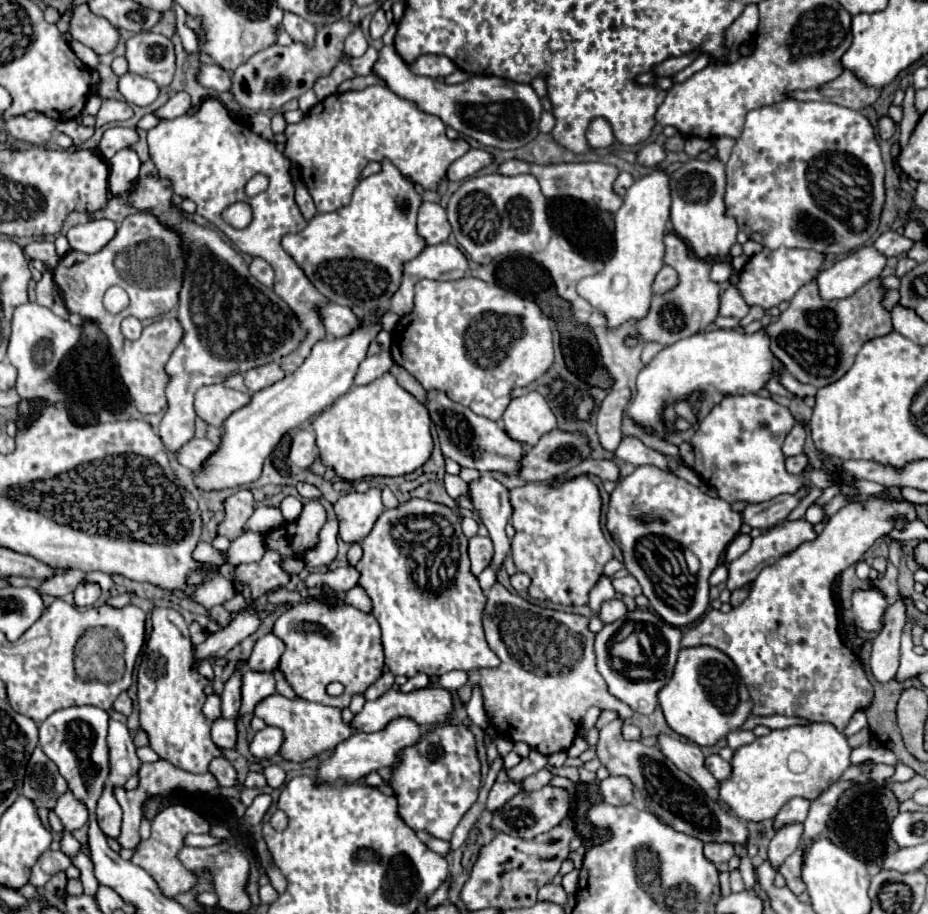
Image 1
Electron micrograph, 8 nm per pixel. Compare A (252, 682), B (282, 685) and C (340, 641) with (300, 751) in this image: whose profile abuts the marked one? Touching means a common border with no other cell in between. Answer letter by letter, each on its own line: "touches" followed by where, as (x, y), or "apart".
A: touches (261, 700)
B: touches (285, 696)
C: touches (319, 702)

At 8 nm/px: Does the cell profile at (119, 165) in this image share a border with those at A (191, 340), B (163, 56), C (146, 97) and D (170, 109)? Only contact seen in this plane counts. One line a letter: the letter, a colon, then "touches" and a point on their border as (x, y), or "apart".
A: touches (131, 186)
B: apart
C: apart
D: apart

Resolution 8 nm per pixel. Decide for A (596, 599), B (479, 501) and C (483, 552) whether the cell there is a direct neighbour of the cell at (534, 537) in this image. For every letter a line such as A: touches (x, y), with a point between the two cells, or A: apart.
A: touches (591, 589)
B: touches (510, 505)
C: apart

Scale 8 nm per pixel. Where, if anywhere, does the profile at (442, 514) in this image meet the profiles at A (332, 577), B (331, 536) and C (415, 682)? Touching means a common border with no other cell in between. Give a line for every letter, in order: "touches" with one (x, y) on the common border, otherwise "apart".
A: touches (359, 574)
B: apart
C: touches (419, 672)

